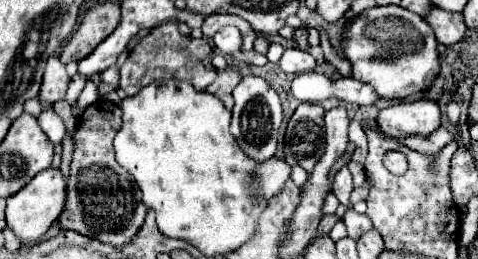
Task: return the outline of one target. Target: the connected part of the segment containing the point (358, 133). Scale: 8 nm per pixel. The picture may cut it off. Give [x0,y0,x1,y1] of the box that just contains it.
[348,119,368,165]

